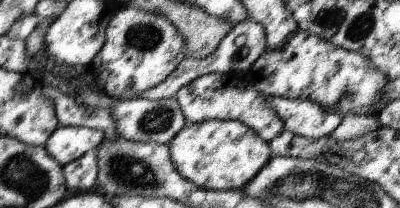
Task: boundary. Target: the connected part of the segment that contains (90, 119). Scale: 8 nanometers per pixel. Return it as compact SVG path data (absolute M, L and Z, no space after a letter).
M43 86L42 91L47 98L54 102L54 111L59 127L89 127L100 130L104 134L103 139L115 138L114 118L105 107L91 108L83 105L54 87Z

